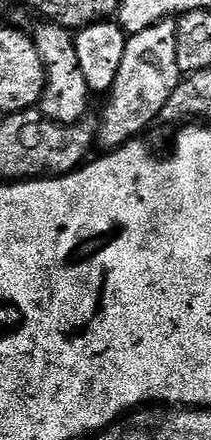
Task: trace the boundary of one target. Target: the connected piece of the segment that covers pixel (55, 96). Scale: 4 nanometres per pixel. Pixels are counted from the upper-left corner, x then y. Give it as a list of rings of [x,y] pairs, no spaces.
[[[44,21],[44,26],[33,30],[33,37],[37,44],[37,52],[41,52],[43,61],[43,95],[38,109],[51,122],[60,122],[63,126],[72,126],[88,117],[87,105],[93,99],[93,92],[89,84],[85,84],[85,76],[81,73],[81,64],[77,61],[75,34],[53,21]]]

